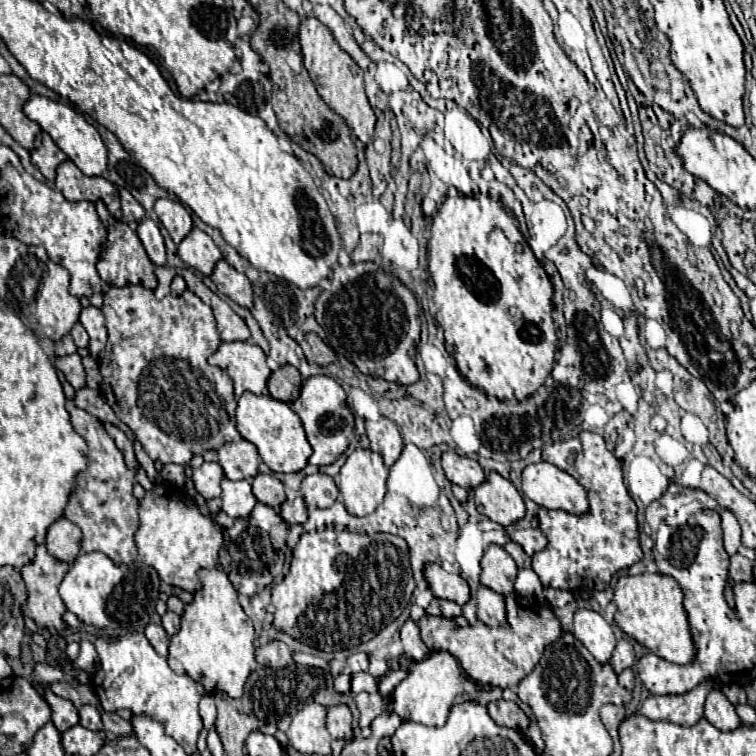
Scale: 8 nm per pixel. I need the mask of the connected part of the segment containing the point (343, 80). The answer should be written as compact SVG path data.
M305 18L301 22L299 42L301 42L301 52L303 52L303 64L305 64L311 80L313 80L319 96L323 98L323 102L347 122L351 132L363 144L369 142L373 136L373 128L375 128L375 114L373 114L369 100L365 96L361 68L351 60L349 54L345 54L337 46L329 28L325 24L321 24L317 18Z

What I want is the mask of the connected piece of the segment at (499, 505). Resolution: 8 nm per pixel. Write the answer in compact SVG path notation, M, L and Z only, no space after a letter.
M489 472L487 480L475 488L475 504L479 512L501 526L509 526L525 516L521 494L497 472Z

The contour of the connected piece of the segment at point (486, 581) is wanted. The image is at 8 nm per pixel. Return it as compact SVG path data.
M489 546L481 560L481 584L491 588L501 596L509 596L515 592L515 578L517 578L517 564L515 560L501 548Z

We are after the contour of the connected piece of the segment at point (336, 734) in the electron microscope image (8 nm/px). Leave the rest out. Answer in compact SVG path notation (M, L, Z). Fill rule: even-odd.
M347 704L327 706L325 722L327 722L327 730L333 738L349 738L353 734L353 728L351 728L353 716L351 716L351 710L347 708Z

